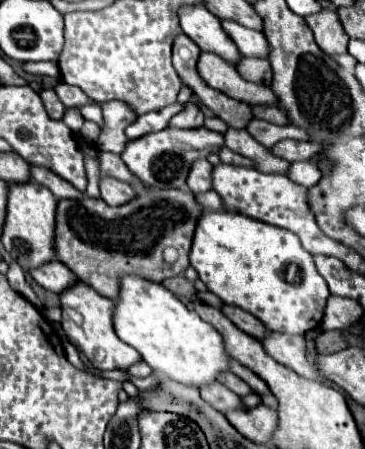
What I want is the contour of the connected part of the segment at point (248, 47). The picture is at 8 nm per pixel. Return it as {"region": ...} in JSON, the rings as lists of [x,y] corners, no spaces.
{"region":[[[221,21],[221,27],[237,45],[243,57],[267,57],[267,39],[261,31],[247,29],[235,21]]]}

